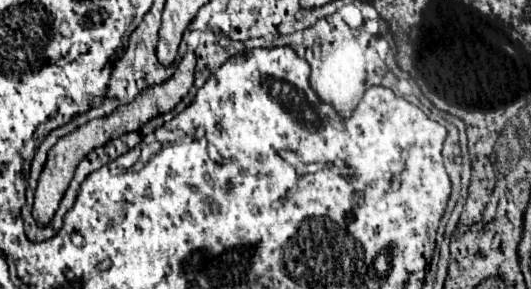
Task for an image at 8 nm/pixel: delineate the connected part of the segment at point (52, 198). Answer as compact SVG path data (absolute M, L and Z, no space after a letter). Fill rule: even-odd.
M188 51L182 57L180 65L176 67L176 73L168 81L158 83L158 85L150 85L148 89L140 91L134 101L116 107L110 115L92 119L92 121L76 127L76 131L60 137L56 141L56 145L48 151L48 159L44 163L40 177L38 177L38 187L36 187L36 195L34 195L34 207L32 207L34 219L40 225L50 223L50 219L54 217L54 211L58 209L58 203L60 203L60 199L62 199L62 195L64 195L64 191L66 191L66 187L74 175L74 167L78 167L78 163L90 151L94 151L94 147L102 147L102 143L108 143L110 139L116 139L118 135L124 135L126 131L136 131L138 127L142 127L142 123L150 121L154 115L162 115L170 109L174 109L178 105L178 101L190 91L190 87L194 83L194 69L196 69L196 57L192 51Z

